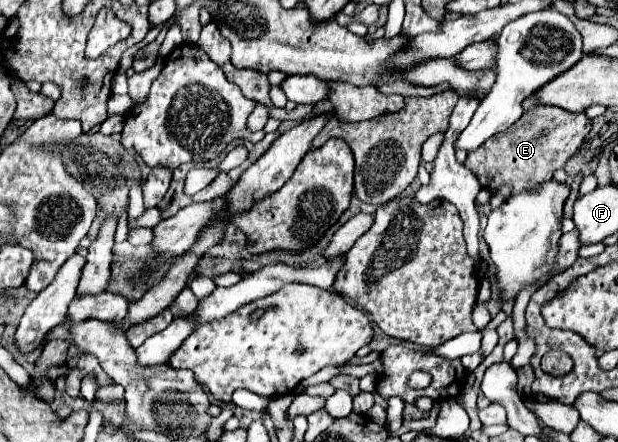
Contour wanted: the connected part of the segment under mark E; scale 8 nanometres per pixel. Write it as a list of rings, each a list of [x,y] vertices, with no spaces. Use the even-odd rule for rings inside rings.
[[[538,105],[526,111],[524,117],[510,127],[510,131],[498,133],[482,143],[482,147],[476,151],[470,151],[464,165],[474,171],[482,187],[488,191],[496,191],[504,183],[512,185],[512,193],[534,189],[536,185],[552,179],[552,173],[562,169],[568,157],[580,151],[590,127],[592,121],[586,117],[586,113],[570,113],[562,111],[560,107]]]

